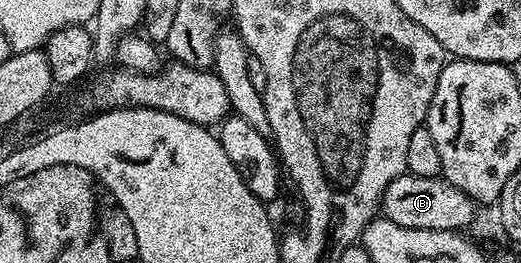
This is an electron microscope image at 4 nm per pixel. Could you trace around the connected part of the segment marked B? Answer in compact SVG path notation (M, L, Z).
M410 172L397 176L397 180L393 180L393 184L389 184L389 188L385 188L381 203L382 217L393 220L393 224L401 224L401 228L421 228L422 230L466 231L468 229L466 226L475 218L475 210L477 210L477 204L471 195L461 192L461 188L449 184L446 178L417 176Z

